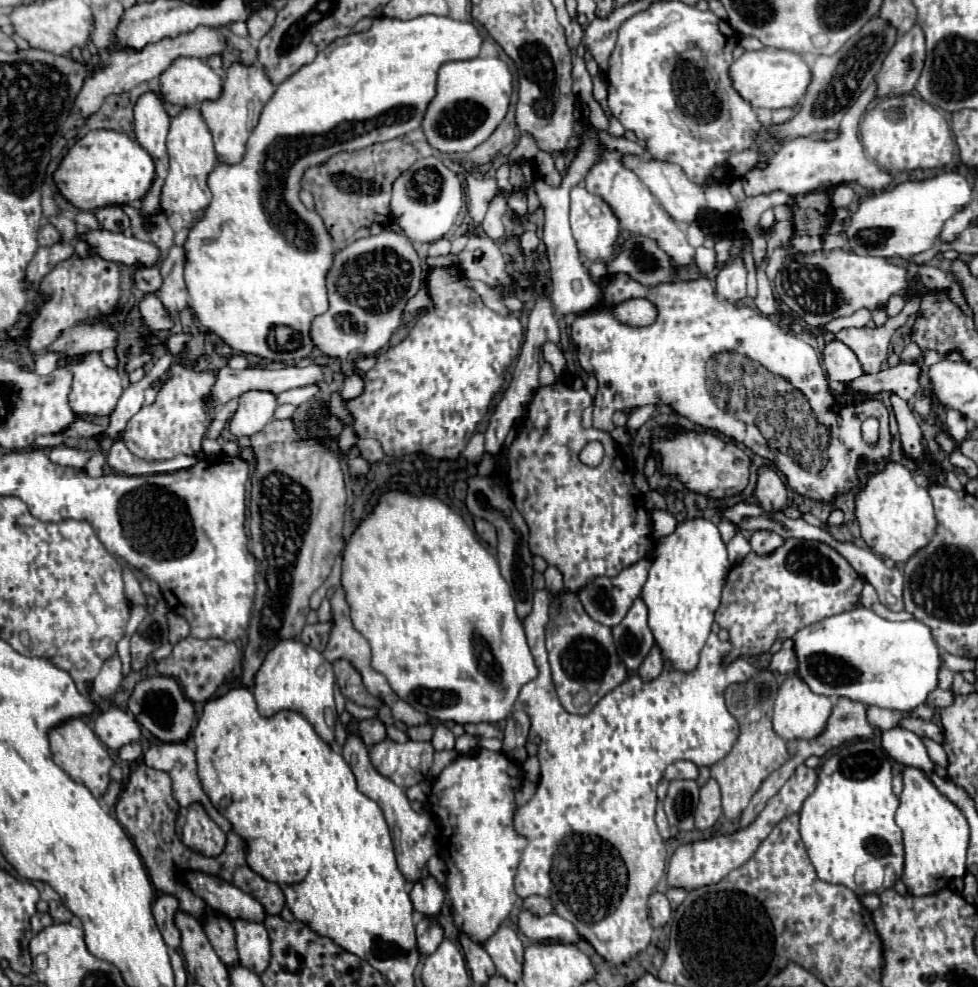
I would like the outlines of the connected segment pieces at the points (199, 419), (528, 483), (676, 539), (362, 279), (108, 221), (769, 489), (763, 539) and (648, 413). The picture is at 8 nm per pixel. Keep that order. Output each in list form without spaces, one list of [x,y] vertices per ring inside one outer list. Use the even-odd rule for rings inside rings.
[[[173,364],[169,368],[169,376],[157,392],[157,398],[149,406],[141,406],[141,410],[127,422],[121,438],[125,446],[139,458],[147,462],[155,460],[171,460],[179,454],[195,454],[201,448],[203,434],[209,424],[209,414],[205,410],[211,390],[215,384],[215,374],[205,370],[197,372],[193,368],[185,368],[181,364]]]
[[[561,382],[541,386],[529,404],[527,426],[521,428],[511,446],[501,450],[507,456],[513,502],[531,530],[529,548],[561,570],[569,592],[577,592],[591,578],[617,576],[653,548],[643,494],[625,470],[619,444],[609,432],[583,428],[581,424],[581,414],[589,406],[591,396],[585,388],[573,390]],[[591,440],[599,440],[605,446],[605,458],[595,468],[579,460],[579,452]]]
[[[683,520],[669,536],[657,540],[653,566],[641,598],[649,608],[649,626],[655,642],[663,646],[665,658],[677,670],[693,670],[697,666],[699,652],[711,634],[713,614],[719,608],[721,588],[729,568],[725,542],[711,520]]]
[[[383,226],[377,236],[359,238],[343,250],[337,250],[325,280],[329,310],[311,322],[309,334],[323,354],[349,364],[359,356],[379,352],[401,326],[403,306],[421,286],[421,260],[405,234]]]
[[[105,206],[95,210],[95,216],[101,224],[101,228],[111,232],[125,232],[129,230],[129,216],[123,212],[121,206]]]
[[[759,466],[757,470],[757,488],[755,496],[767,512],[781,510],[787,500],[787,488],[779,474],[769,466]]]
[[[757,530],[751,536],[751,548],[757,554],[769,554],[783,544],[783,538],[771,530]]]
[[[639,406],[639,408],[635,408],[631,414],[629,414],[629,422],[627,422],[627,428],[629,428],[629,432],[631,434],[635,434],[651,416],[653,416],[653,412],[655,412],[655,406]]]

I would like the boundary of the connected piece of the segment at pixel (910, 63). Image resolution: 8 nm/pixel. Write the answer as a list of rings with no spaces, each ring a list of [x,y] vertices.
[[[915,24],[907,34],[897,38],[891,52],[887,54],[883,68],[877,74],[877,82],[879,82],[877,96],[901,96],[901,94],[913,92],[917,86],[917,80],[919,80],[919,74],[923,70],[923,62],[925,62],[925,36],[923,36],[921,26]]]

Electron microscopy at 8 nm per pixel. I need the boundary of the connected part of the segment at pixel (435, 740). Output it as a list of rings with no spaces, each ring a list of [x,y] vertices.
[[[437,724],[435,732],[433,732],[433,738],[431,738],[431,744],[433,744],[435,750],[453,750],[455,736],[453,736],[453,732],[447,726]]]

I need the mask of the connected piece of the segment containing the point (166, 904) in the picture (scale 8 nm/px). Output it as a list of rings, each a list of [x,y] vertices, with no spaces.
[[[159,896],[153,904],[153,916],[155,916],[157,928],[159,928],[165,944],[173,950],[177,950],[181,944],[181,934],[173,922],[177,908],[179,908],[179,900],[175,896]]]

